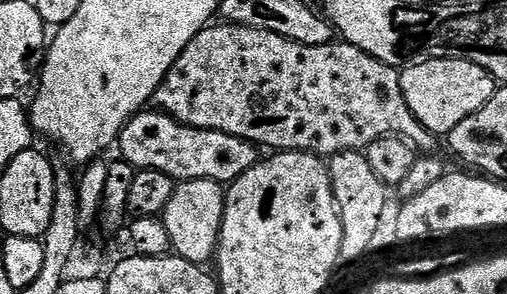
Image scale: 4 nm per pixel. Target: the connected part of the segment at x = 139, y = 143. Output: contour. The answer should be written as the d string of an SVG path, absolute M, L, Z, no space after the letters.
M142 110L123 126L116 147L121 148L120 159L138 170L159 170L174 182L214 180L228 186L237 180L259 159L258 145L226 132L192 128L178 122L160 110Z

